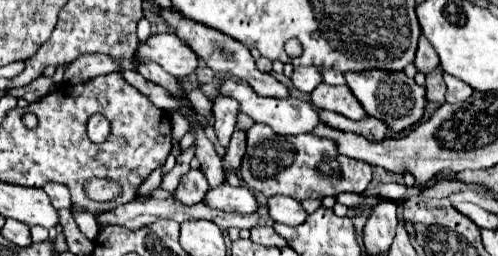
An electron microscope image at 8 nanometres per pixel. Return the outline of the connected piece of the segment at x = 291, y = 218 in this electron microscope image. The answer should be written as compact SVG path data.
M272 196L268 200L268 208L274 222L280 222L286 226L300 226L308 216L306 210L298 206L298 200L288 198L288 196Z

